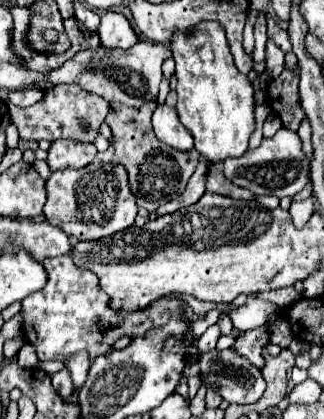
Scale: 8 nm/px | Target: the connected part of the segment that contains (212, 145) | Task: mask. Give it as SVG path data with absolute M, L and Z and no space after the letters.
M203 21L199 23L191 33L175 33L171 39L171 51L173 59L177 63L175 73L177 73L177 113L181 123L191 131L195 137L195 149L209 159L211 163L223 163L227 157L241 157L247 151L247 143L251 133L255 131L255 101L253 101L253 85L249 83L247 75L239 73L235 67L235 61L231 57L225 31L221 25L213 21Z

